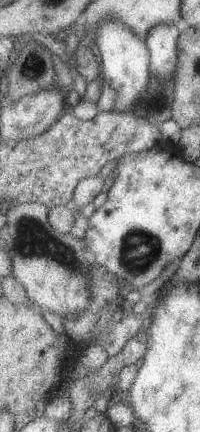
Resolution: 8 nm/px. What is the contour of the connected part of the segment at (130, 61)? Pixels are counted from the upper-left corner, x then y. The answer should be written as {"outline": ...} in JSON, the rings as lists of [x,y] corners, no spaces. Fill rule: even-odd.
{"outline":[[[100,21],[95,28],[95,36],[94,44],[96,44],[101,61],[99,81],[108,81],[117,92],[117,99],[114,106],[110,106],[110,110],[125,112],[146,90],[151,75],[150,53],[146,41],[124,25],[122,21]]]}

